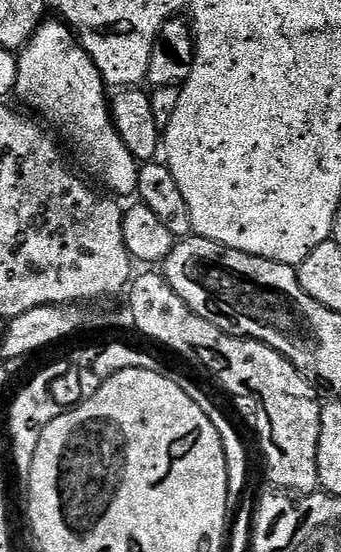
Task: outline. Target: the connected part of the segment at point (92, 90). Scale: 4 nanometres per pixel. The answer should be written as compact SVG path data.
M57 20L42 21L28 45L20 50L16 96L38 109L46 122L62 125L66 135L77 144L78 151L89 160L90 167L110 185L108 188L114 194L136 194L139 162L131 155L113 123L111 101L108 96L105 98L105 80L76 33L64 20Z

